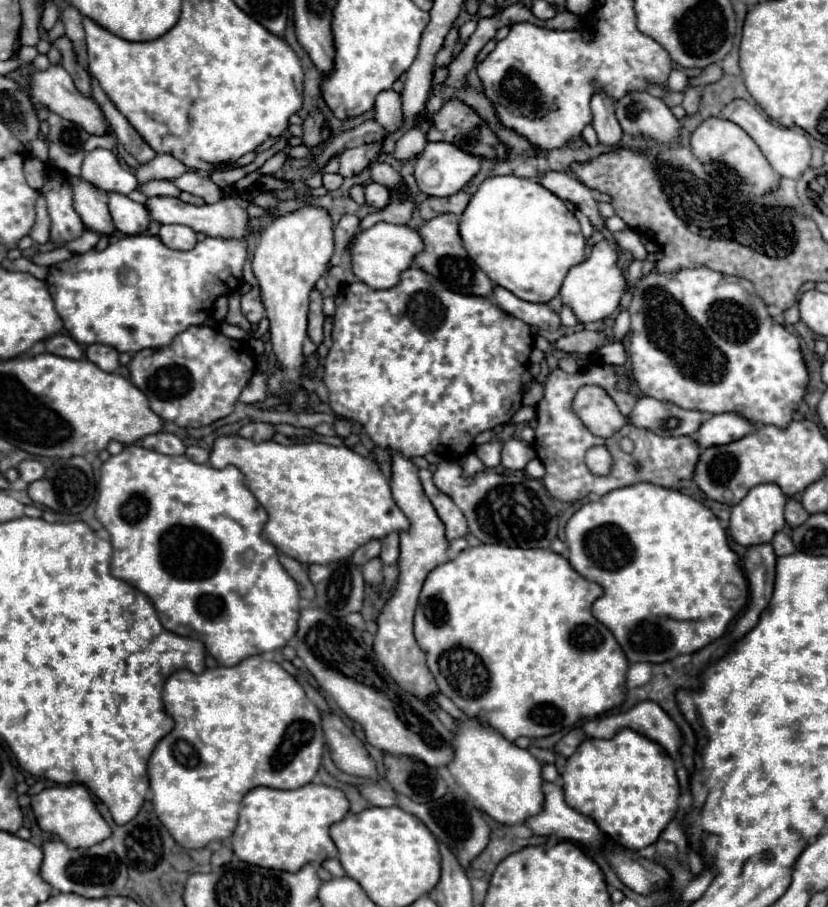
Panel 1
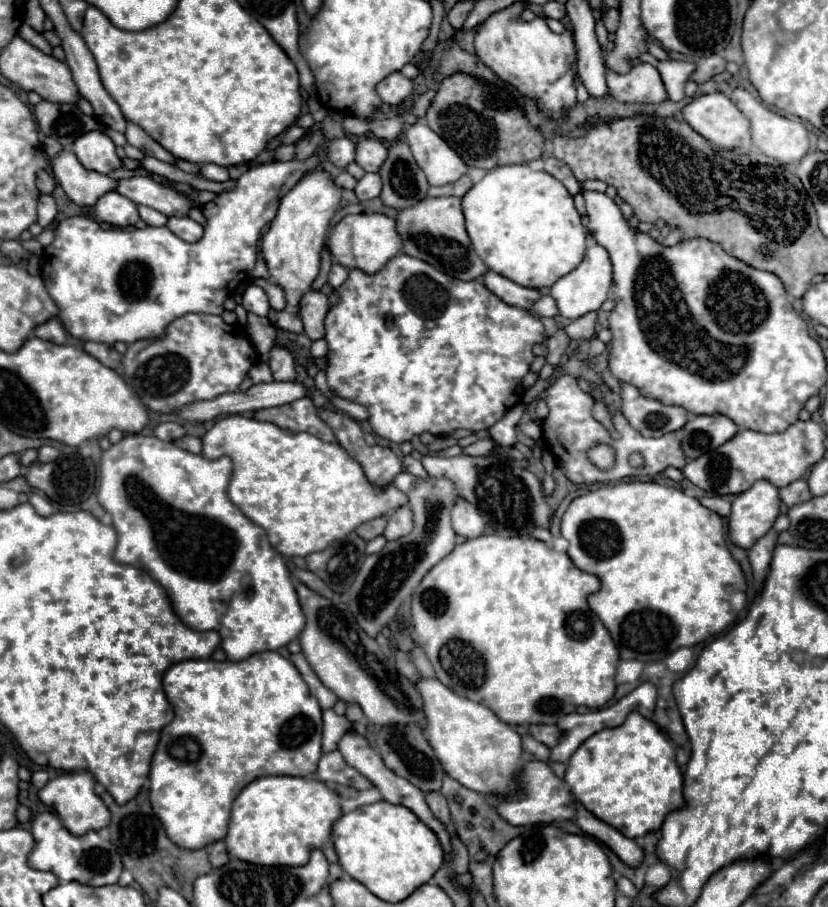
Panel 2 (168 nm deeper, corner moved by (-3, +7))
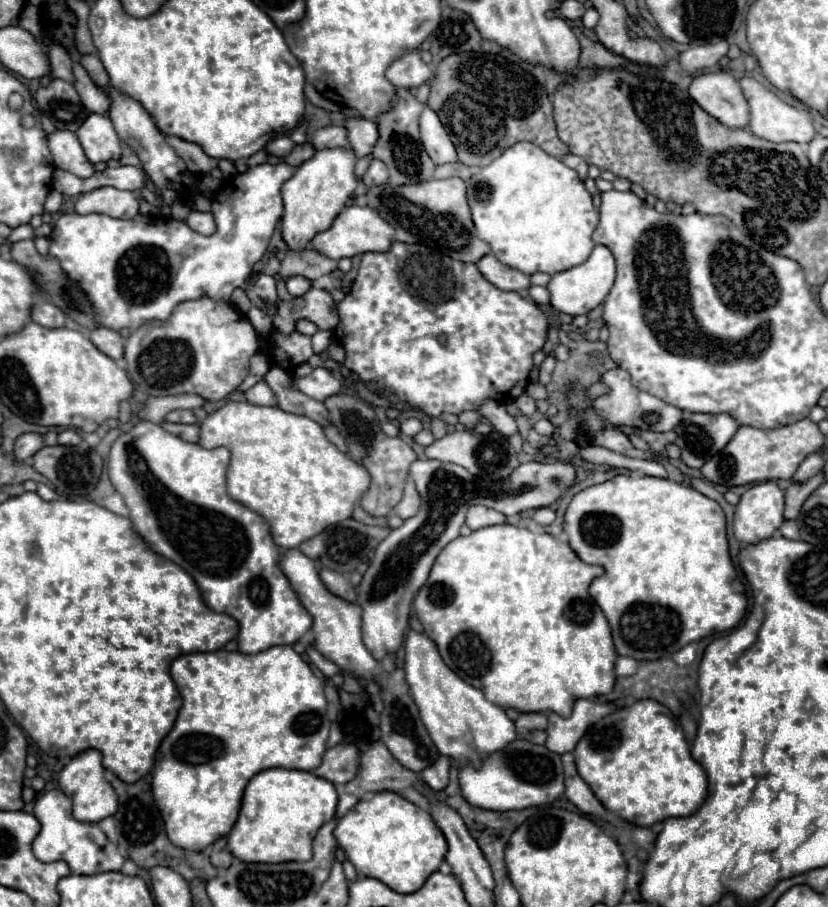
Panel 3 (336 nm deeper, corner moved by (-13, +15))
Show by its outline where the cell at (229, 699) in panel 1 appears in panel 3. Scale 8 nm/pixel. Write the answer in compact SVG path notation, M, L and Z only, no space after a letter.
M272 646L252 656L226 650L182 654L172 662L170 674L182 696L182 708L174 728L160 742L152 770L152 794L170 842L184 850L202 852L218 838L228 836L236 824L244 788L254 774L266 768L318 768L330 730L324 682L314 676L292 646Z

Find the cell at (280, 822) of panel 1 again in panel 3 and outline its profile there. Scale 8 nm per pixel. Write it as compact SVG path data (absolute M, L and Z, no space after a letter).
M270 768L258 772L246 786L244 804L236 826L228 834L226 848L242 862L306 862L312 856L312 840L318 828L334 816L338 794L334 784L312 772Z

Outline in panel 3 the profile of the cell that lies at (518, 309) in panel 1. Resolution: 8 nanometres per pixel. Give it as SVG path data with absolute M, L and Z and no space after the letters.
M486 254L476 262L478 270L482 272L482 276L492 282L496 288L500 290L526 290L530 286L530 278L510 266L504 266L502 262L496 260L496 256Z

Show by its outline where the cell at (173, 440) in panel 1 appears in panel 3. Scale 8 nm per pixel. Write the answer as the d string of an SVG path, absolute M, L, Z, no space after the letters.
M172 410L166 414L166 420L180 424L196 424L196 416L192 410Z

